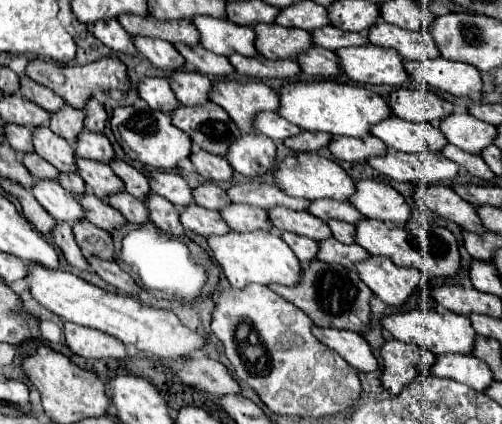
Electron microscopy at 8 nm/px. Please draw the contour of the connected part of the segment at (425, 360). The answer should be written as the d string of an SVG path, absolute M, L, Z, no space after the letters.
M396 339L384 343L382 357L384 369L380 381L390 395L398 395L410 381L414 381L424 371L424 365L436 363L436 355L430 351Z

